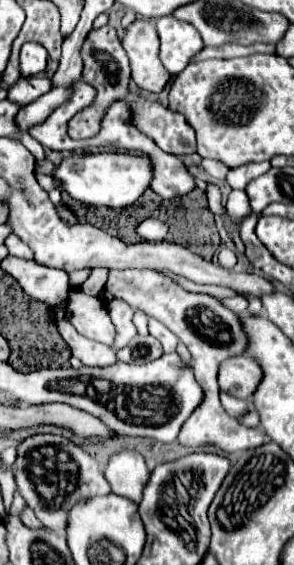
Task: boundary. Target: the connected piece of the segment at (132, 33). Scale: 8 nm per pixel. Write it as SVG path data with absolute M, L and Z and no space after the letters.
M135 20L121 38L121 44L131 62L131 78L139 88L161 92L171 74L157 58L157 32L149 20Z

